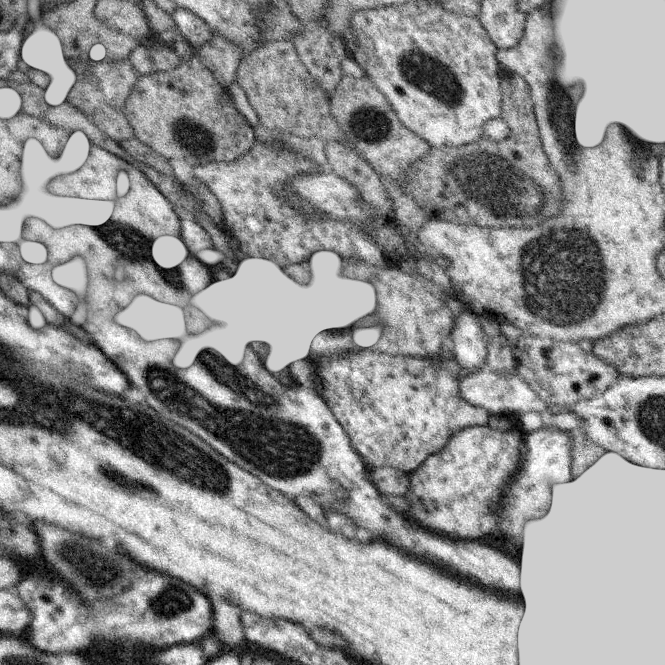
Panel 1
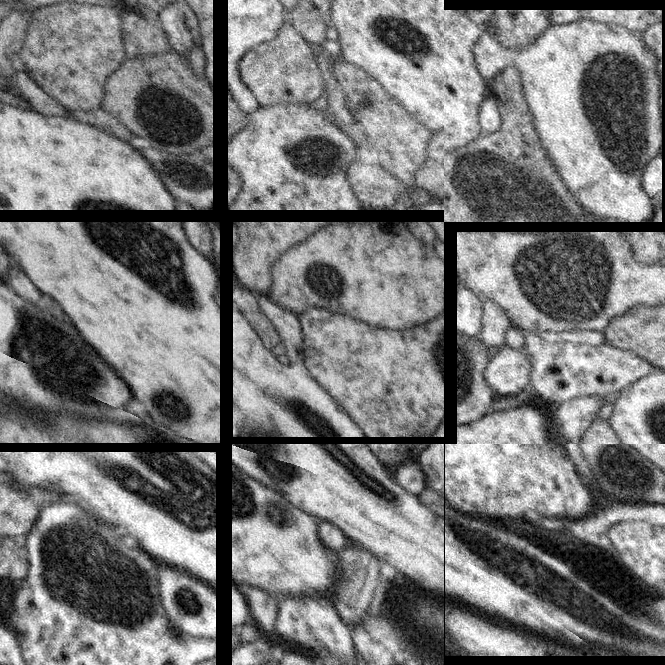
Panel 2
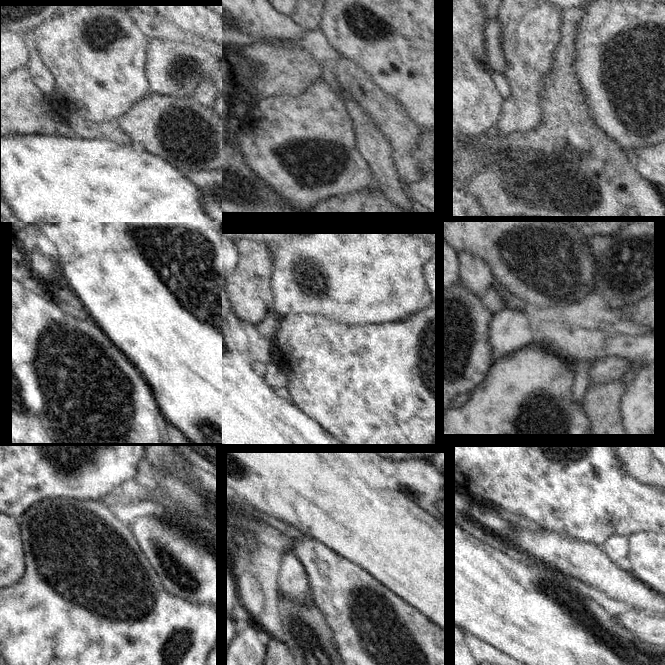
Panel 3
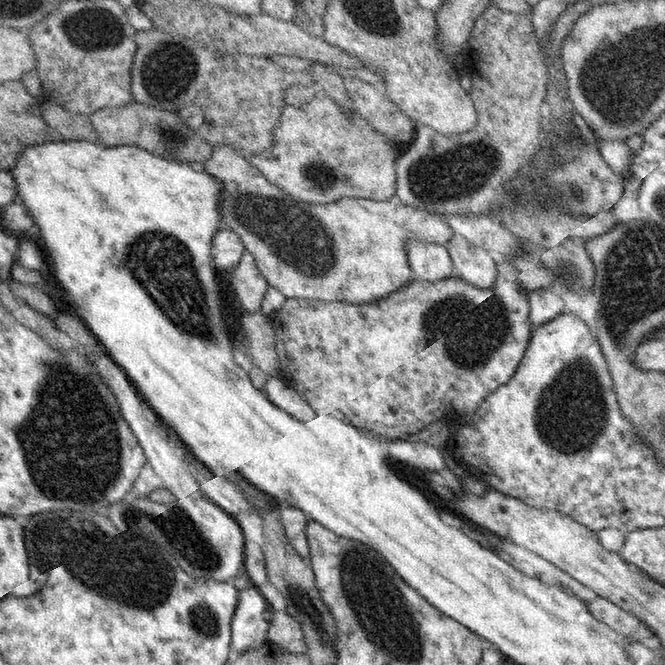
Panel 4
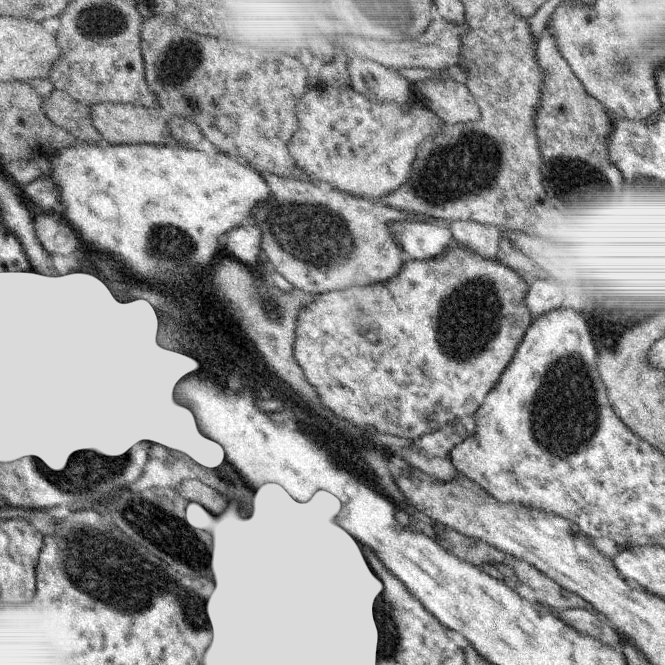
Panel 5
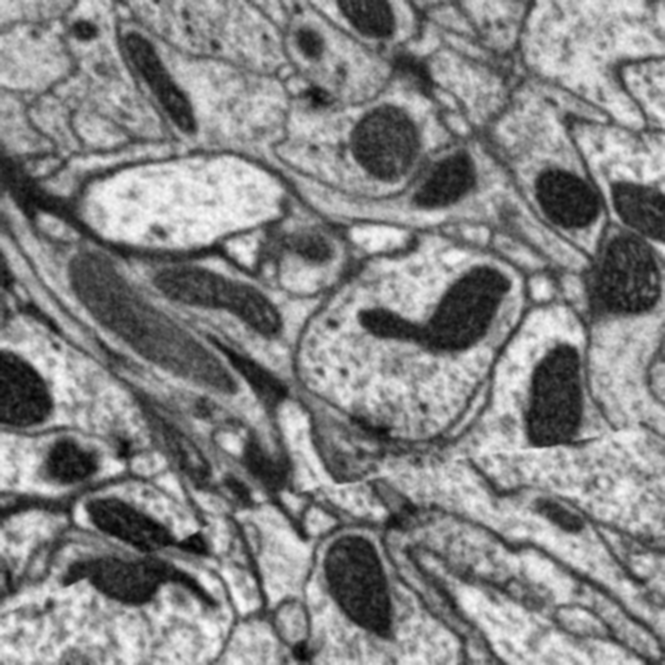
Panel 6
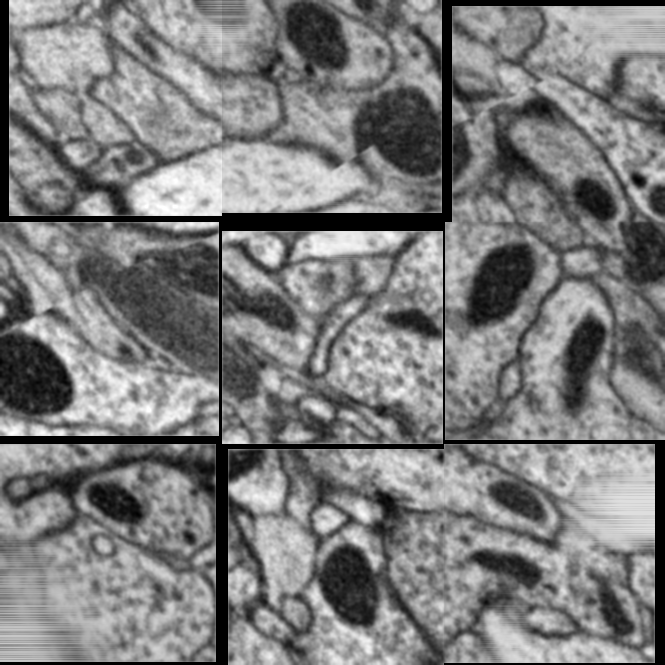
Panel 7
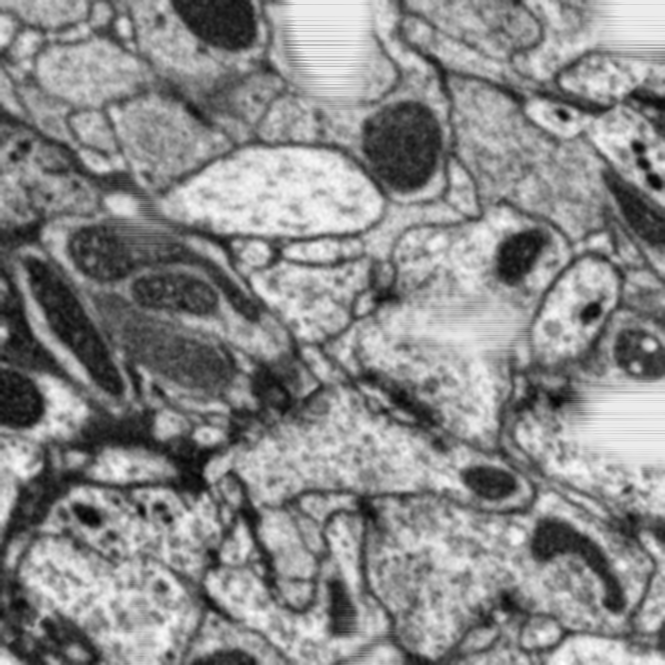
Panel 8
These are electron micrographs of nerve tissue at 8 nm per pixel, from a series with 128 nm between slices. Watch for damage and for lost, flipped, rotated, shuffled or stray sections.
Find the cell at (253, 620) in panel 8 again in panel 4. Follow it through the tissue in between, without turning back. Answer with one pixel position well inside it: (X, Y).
(398, 660)

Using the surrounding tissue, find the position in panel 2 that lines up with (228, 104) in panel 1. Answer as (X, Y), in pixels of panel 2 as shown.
(208, 86)

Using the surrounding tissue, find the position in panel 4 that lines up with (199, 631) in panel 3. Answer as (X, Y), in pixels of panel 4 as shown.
(214, 623)

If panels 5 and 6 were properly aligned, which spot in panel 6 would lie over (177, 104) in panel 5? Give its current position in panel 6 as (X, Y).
(165, 108)

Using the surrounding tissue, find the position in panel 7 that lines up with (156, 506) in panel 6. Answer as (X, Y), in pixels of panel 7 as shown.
(170, 495)

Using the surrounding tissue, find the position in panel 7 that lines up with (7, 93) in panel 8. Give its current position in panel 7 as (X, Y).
(17, 83)

